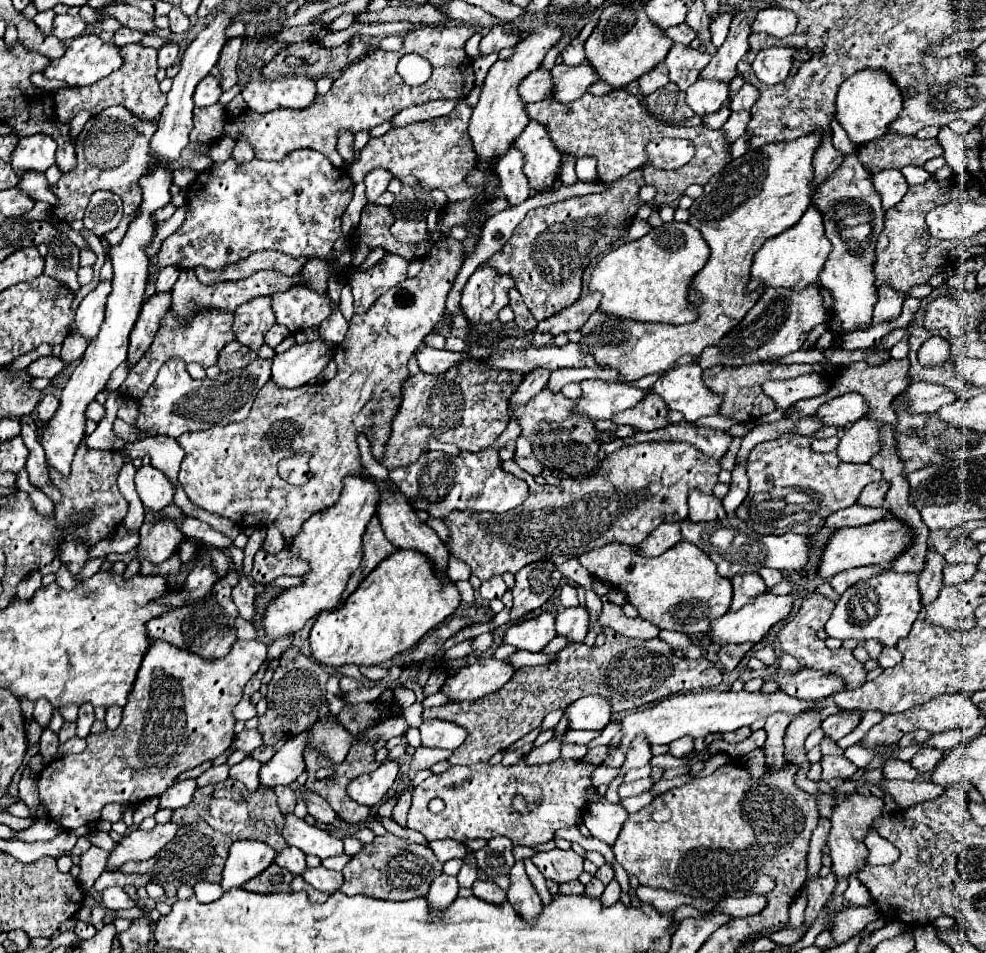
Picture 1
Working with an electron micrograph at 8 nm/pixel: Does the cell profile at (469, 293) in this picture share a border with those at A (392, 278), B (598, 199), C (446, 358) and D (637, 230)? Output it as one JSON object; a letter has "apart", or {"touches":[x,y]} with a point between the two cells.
{"A":"apart","B":{"touches":[502,272]},"C":"apart","D":"apart"}

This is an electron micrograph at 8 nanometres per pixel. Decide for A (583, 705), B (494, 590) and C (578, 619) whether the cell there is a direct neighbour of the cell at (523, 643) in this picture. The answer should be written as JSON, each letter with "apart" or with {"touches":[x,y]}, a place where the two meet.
{"A":"apart","B":"apart","C":{"touches":[555,626]}}

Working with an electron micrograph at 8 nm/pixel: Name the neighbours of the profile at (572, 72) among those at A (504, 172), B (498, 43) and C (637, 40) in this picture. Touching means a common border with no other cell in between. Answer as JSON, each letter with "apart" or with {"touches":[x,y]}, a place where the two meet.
{"A":"apart","B":"apart","C":{"touches":[594,69]}}

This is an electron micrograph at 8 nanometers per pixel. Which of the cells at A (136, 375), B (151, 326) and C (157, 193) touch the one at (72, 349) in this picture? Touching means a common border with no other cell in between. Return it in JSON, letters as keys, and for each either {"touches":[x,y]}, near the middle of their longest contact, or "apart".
{"A":"apart","B":"apart","C":{"touches":[85,350]}}

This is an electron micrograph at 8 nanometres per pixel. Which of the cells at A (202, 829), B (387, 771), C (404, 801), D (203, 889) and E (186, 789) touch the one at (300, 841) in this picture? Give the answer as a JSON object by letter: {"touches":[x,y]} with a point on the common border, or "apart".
{"A":{"touches":[279,832]},"B":"apart","C":"apart","D":"apart","E":"apart"}

